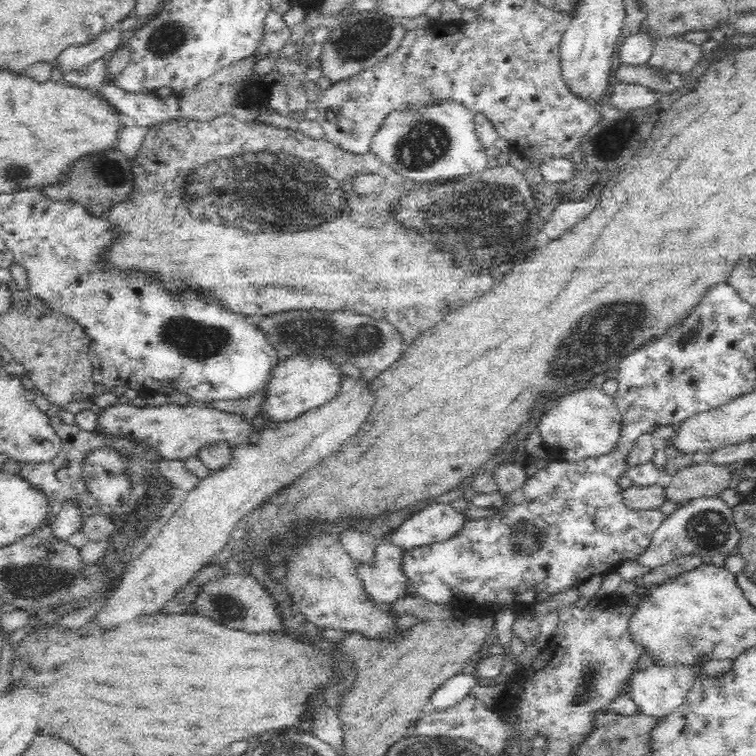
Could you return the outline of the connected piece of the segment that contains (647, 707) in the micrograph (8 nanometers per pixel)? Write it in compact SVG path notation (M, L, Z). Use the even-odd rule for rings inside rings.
M675 663L674 666L659 666L657 668L653 664L645 670L635 672L628 682L630 684L628 694L636 701L638 712L650 716L666 717L686 702L685 698L688 696L696 677L695 666Z

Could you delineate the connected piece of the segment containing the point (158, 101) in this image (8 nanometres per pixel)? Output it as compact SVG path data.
M106 82L100 90L94 89L94 92L114 103L122 115L136 120L137 126L156 127L184 118L178 94L129 93L115 86L114 82Z

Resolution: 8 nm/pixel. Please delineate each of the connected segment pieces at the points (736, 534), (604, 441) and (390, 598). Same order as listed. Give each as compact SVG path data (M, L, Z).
M720 495L695 498L680 505L668 515L664 524L654 532L650 548L636 558L638 564L649 568L662 566L675 558L699 554L706 558L714 554L732 555L740 544L740 530L736 527L733 508Z
M598 387L566 396L566 400L552 406L537 430L554 461L576 463L612 453L622 438L622 424L622 413L615 399Z
M380 541L374 562L358 563L358 573L364 579L366 591L383 607L388 607L408 593L410 577L402 569L406 550L392 542Z

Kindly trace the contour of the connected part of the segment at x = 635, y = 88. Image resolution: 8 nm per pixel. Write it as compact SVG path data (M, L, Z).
M616 82L610 88L608 102L620 109L640 109L658 102L658 91L646 85Z

